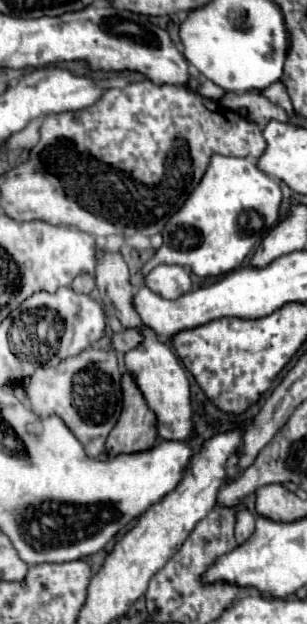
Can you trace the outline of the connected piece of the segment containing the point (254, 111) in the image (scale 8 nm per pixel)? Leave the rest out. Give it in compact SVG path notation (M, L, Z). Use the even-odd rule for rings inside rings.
M251 90L251 92L243 92L243 94L225 92L225 96L219 102L227 108L247 108L249 118L253 122L257 122L259 126L265 126L269 120L279 120L279 122L289 120L287 112L279 104L265 98L263 92L259 92L259 90Z

